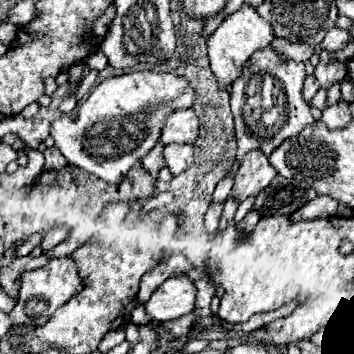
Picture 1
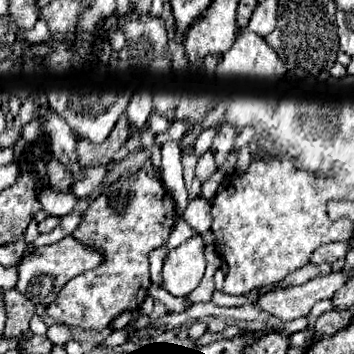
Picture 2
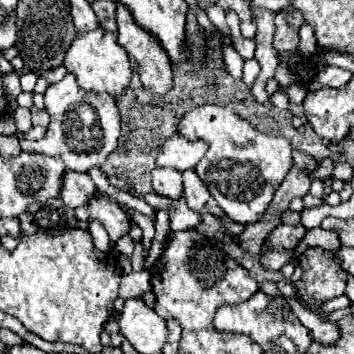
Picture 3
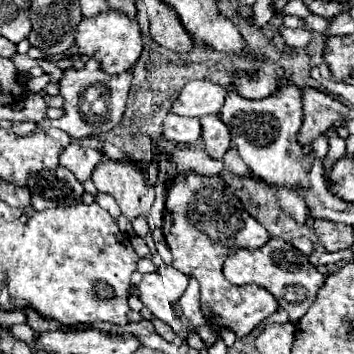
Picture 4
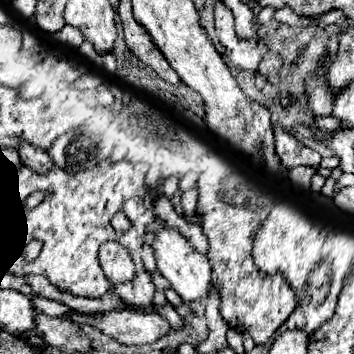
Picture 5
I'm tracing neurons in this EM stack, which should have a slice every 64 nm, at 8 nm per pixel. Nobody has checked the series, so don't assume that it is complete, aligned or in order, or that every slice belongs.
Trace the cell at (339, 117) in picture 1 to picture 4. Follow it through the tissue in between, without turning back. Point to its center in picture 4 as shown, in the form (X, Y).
(20, 127)

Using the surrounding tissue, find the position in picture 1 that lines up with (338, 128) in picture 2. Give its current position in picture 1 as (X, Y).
(331, 168)

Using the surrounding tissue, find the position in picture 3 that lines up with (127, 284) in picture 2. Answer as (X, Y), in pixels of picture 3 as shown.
(201, 347)

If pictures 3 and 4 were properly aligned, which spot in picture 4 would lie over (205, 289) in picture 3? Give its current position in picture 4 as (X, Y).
(216, 242)

